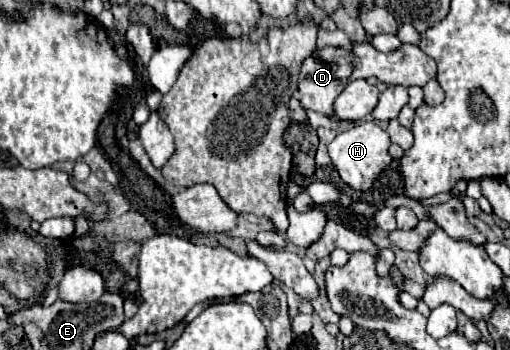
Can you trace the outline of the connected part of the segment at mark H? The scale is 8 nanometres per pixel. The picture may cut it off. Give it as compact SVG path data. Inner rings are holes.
M367 120L363 124L355 124L353 128L337 134L335 140L329 144L329 156L345 184L349 184L355 190L369 190L373 180L381 174L381 170L385 170L391 164L387 152L389 146L391 146L389 134L373 120Z

